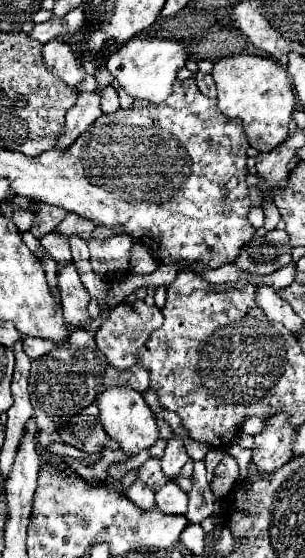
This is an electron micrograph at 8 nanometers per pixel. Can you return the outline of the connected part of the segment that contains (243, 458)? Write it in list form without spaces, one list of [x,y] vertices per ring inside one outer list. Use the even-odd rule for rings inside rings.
[[[231,444],[227,453],[233,455],[238,462],[240,476],[238,482],[235,484],[236,486],[241,483],[248,474],[248,466],[251,463],[252,459],[252,450],[241,448],[237,444]]]

